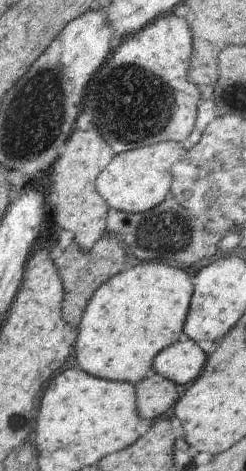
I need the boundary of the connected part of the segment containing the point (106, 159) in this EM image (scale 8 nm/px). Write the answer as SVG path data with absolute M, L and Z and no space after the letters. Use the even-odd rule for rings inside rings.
M76 128L59 151L53 166L50 167L50 173L55 177L55 181L51 185L51 189L55 191L55 197L53 197L53 203L50 206L53 209L51 213L55 215L53 221L61 229L67 229L67 231L74 233L73 241L78 244L81 251L91 251L99 239L107 234L106 214L109 209L108 204L97 194L94 184L101 171L109 165L114 156L115 153L101 140L95 129Z

